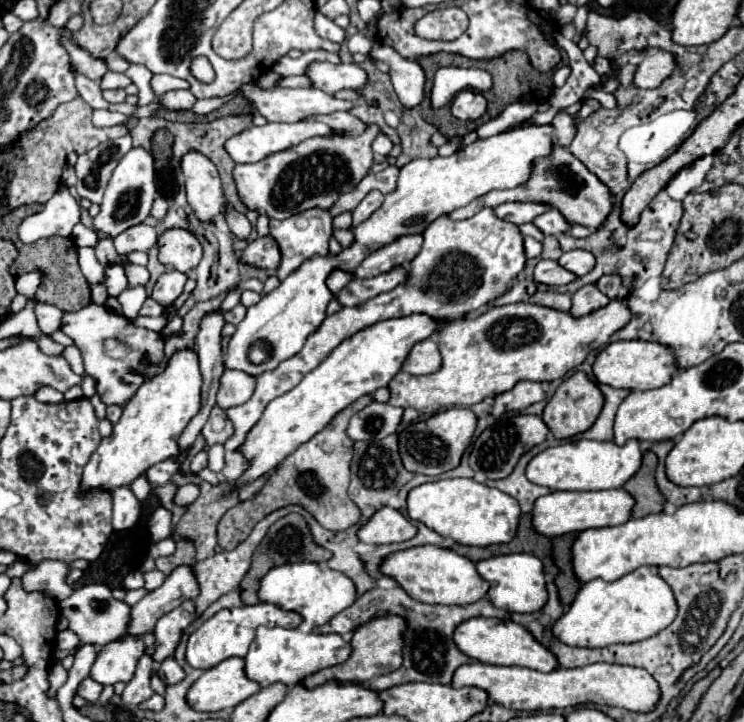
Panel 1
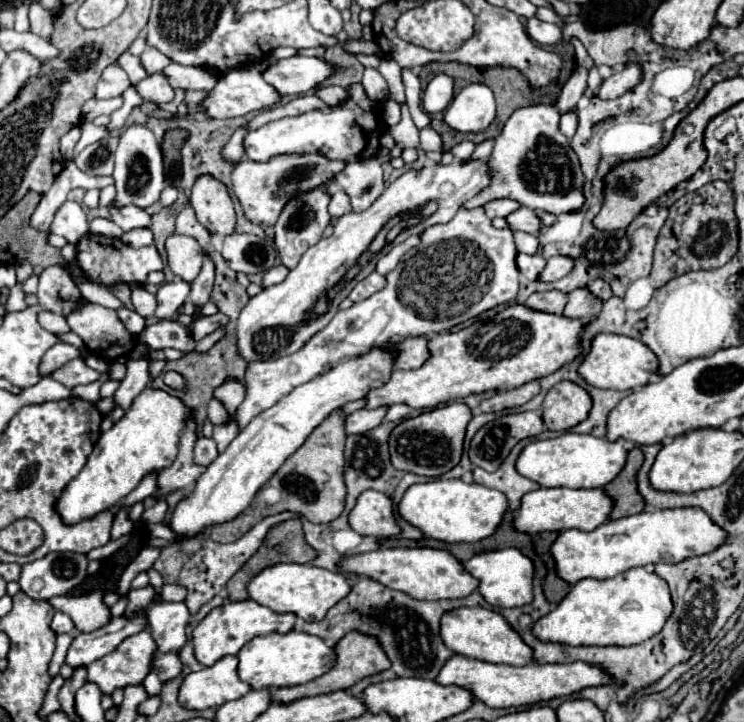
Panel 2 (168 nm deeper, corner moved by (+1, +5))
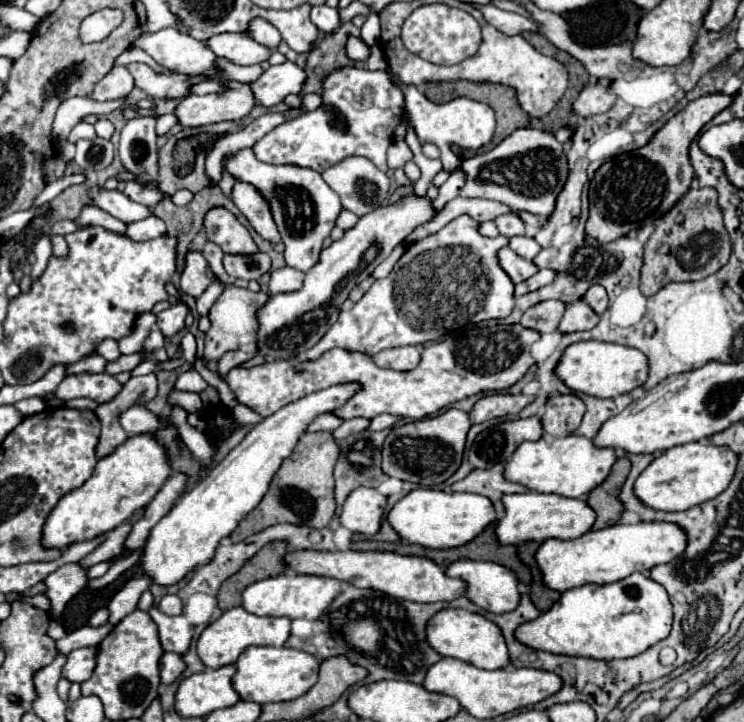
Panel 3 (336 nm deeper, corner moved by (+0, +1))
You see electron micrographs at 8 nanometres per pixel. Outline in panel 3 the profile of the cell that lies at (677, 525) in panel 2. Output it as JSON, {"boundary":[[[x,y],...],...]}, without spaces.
{"boundary":[[[636,523],[612,525],[600,531],[588,531],[578,539],[560,541],[546,539],[534,559],[542,571],[542,581],[548,589],[568,591],[586,583],[606,585],[626,579],[632,573],[642,573],[662,563],[670,563],[686,549],[686,533],[674,523]]]}

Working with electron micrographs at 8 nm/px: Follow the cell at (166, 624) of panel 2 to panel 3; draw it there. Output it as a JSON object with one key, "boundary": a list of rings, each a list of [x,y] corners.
{"boundary":[[[156,605],[148,613],[158,627],[158,637],[160,637],[162,649],[184,655],[192,643],[192,625],[188,623],[188,619],[184,615],[168,617],[168,615],[160,613]]]}

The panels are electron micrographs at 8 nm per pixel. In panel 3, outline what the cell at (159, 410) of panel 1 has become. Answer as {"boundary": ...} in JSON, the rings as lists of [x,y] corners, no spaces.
{"boundary":[[[152,435],[130,437],[112,455],[98,461],[92,477],[80,489],[70,491],[58,501],[42,527],[42,545],[46,549],[66,549],[72,543],[88,541],[116,529],[132,517],[134,511],[152,501],[170,473],[166,449],[162,449]]]}

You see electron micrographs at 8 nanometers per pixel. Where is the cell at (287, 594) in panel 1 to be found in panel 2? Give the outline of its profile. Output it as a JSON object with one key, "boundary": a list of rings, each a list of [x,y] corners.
{"boundary":[[[279,563],[263,569],[255,575],[247,587],[249,597],[275,613],[295,613],[305,621],[321,621],[325,613],[337,605],[337,601],[349,595],[349,581],[343,573],[333,573],[315,565],[299,565],[299,563]]]}

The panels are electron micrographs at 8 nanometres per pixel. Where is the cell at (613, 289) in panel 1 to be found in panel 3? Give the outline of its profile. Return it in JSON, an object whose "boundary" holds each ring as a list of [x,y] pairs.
{"boundary":[[[592,285],[586,295],[584,295],[586,303],[594,309],[596,315],[602,315],[608,307],[608,295],[606,295],[606,289],[602,285]]]}

